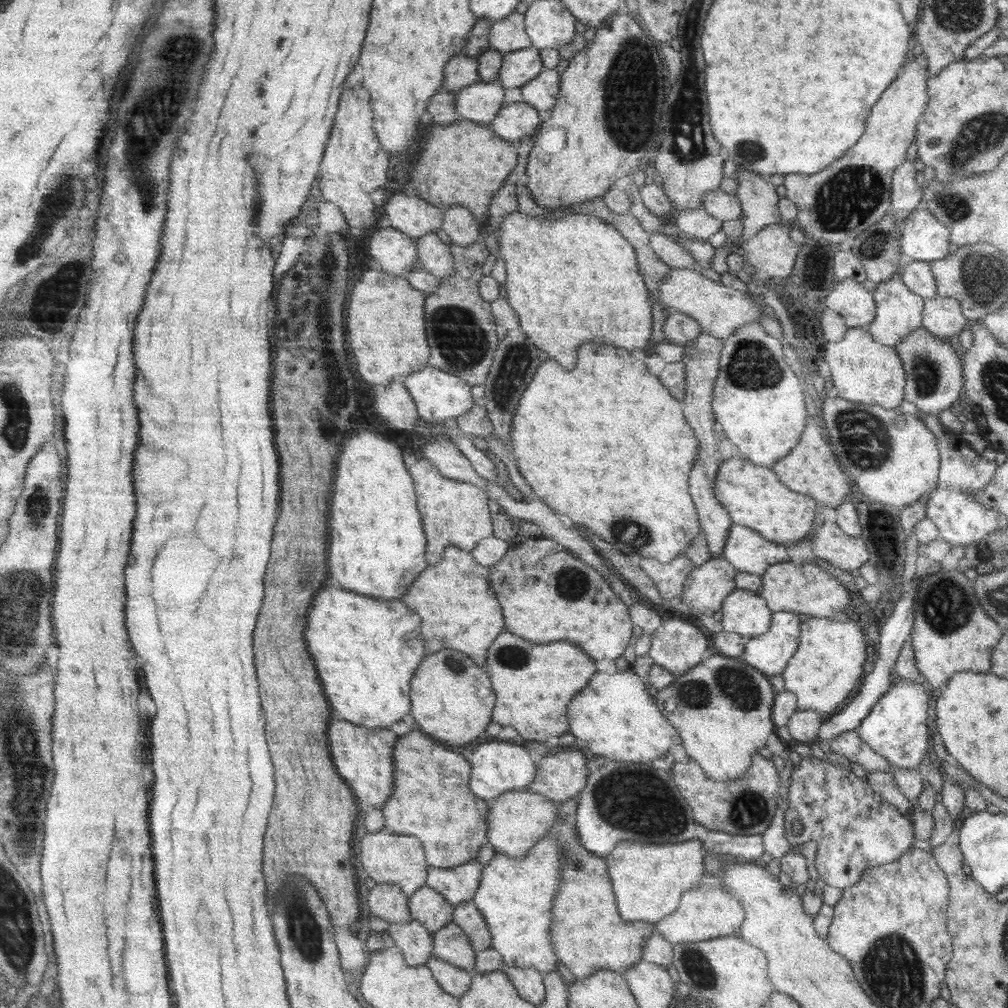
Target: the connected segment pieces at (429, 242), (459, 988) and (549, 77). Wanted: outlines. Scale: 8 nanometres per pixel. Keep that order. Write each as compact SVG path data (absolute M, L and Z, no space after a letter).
M430 233L416 239L419 258L424 267L441 279L457 272L456 257L451 246L446 244L436 233Z
M436 956L432 957L427 965L433 970L440 984L454 996L462 998L471 990L474 974L467 969L450 964Z
M545 69L536 81L522 88L524 100L540 111L555 111L560 90L563 88L563 76L559 70Z

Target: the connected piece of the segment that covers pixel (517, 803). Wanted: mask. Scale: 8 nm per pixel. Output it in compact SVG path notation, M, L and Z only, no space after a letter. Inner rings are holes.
M530 790L510 791L492 803L488 838L498 853L516 859L524 858L548 836L559 818L559 804L551 798Z

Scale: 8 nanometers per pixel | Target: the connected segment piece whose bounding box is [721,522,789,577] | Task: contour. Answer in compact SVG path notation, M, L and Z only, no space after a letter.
M735 522L732 523L721 557L740 571L760 577L772 564L789 561L783 544L766 540L755 529Z

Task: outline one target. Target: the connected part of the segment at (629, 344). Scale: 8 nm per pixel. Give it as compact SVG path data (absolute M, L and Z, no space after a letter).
M514 212L508 217L501 226L501 230L497 232L498 243L500 244L500 258L505 260L507 264L507 281L506 286L512 306L520 313L522 330L527 332L533 341L543 351L546 351L550 358L560 360L564 364L564 368L574 370L578 366L578 350L580 346L584 346L586 342L614 344L614 346L626 348L628 350L640 349L649 352L654 346L653 328L655 327L655 308L651 303L651 292L649 291L647 280L645 279L643 269L640 266L639 256L637 255L634 245L620 232L616 225L604 221L602 218L594 214L586 215L582 213L570 214L556 220L549 220L545 216L534 216Z

